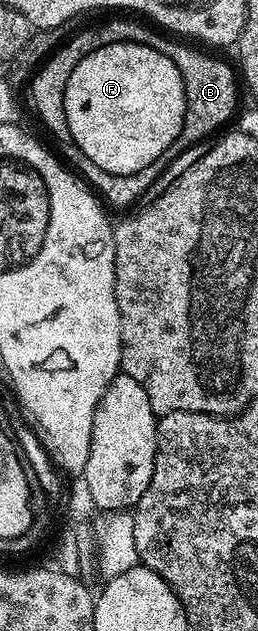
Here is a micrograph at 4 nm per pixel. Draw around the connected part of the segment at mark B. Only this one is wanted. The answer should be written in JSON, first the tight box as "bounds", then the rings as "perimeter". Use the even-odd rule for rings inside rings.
{"bounds":[129,18,239,152],"perimeter":[[[129,18],[129,42],[134,44],[150,44],[153,48],[158,48],[163,54],[175,62],[179,74],[183,78],[183,90],[185,91],[185,117],[183,126],[175,138],[172,151],[185,152],[192,144],[197,144],[200,140],[205,140],[216,128],[224,129],[229,119],[231,121],[238,115],[237,108],[237,84],[239,88],[239,76],[225,60],[220,60],[217,55],[209,50],[202,50],[192,43],[181,38],[174,38],[169,34],[162,34],[156,27],[148,26],[144,28],[140,24],[142,21],[137,18]]]}

